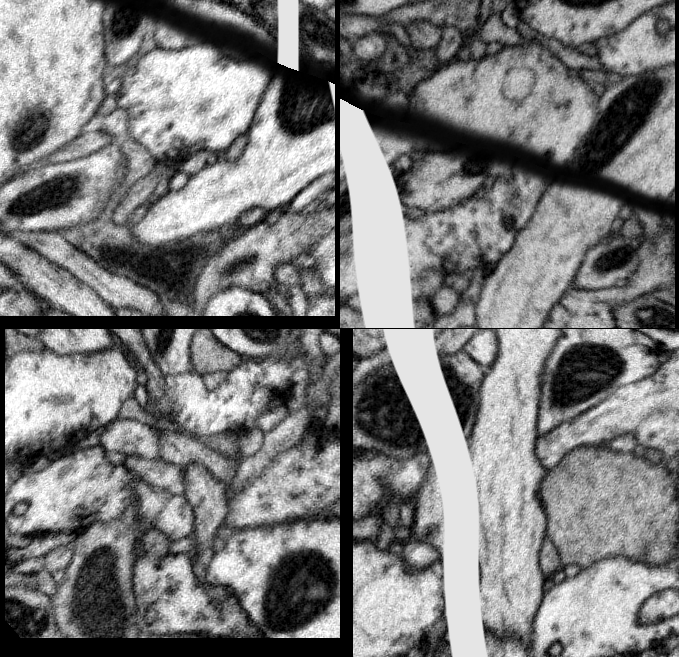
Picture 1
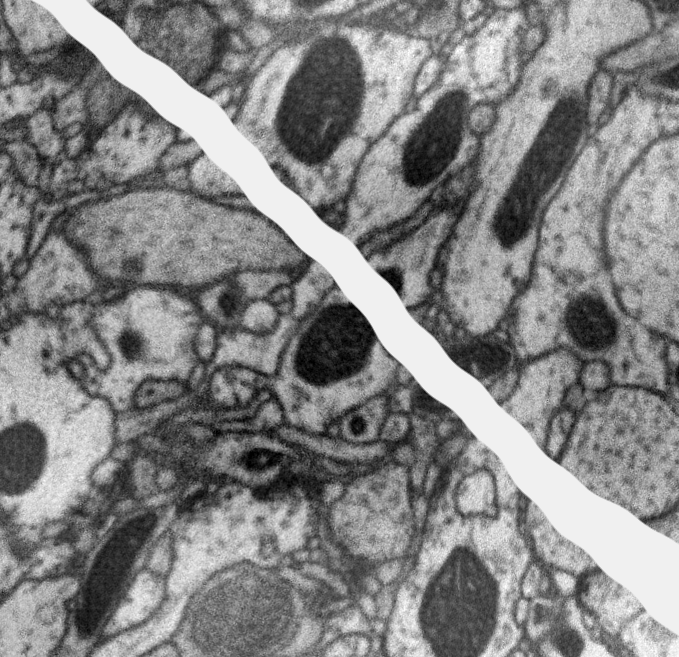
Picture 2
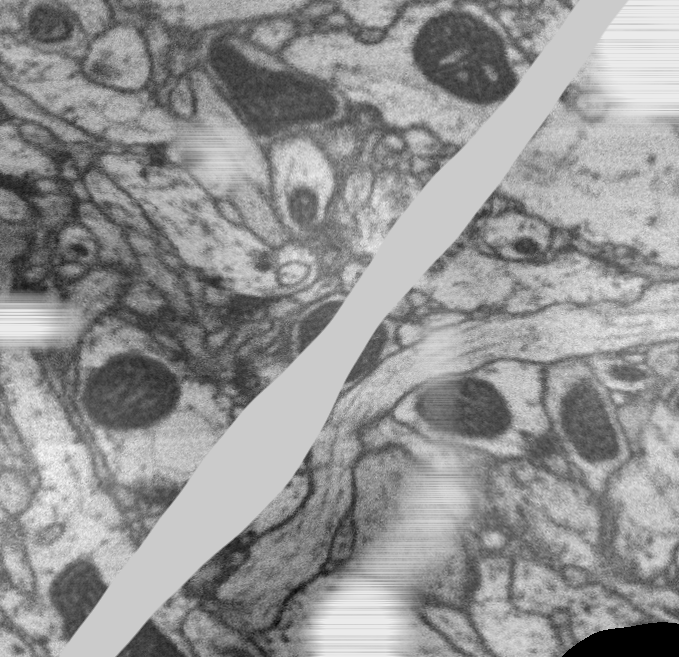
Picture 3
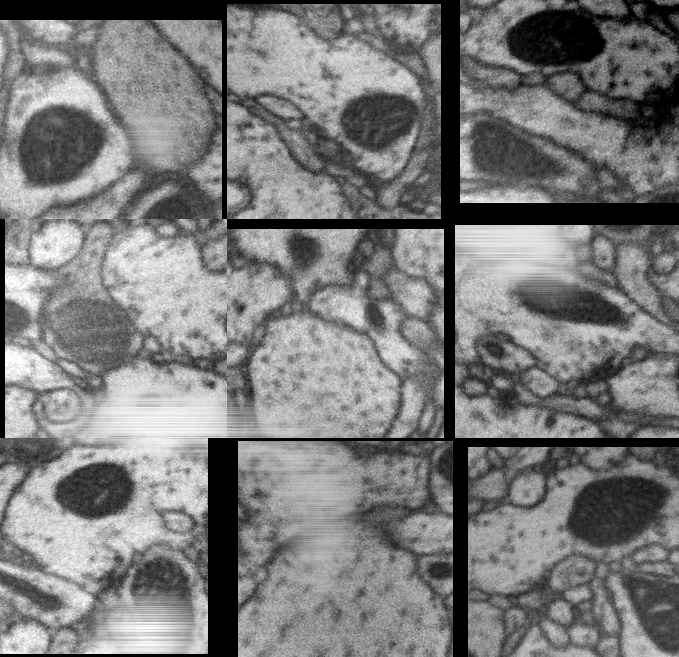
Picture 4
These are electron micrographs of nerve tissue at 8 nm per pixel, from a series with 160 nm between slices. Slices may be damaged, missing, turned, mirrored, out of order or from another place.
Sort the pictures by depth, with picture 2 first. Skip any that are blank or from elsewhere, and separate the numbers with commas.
2, 4, 3, 1

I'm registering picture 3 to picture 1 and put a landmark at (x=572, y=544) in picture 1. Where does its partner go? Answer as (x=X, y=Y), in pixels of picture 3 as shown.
(x=369, y=551)

